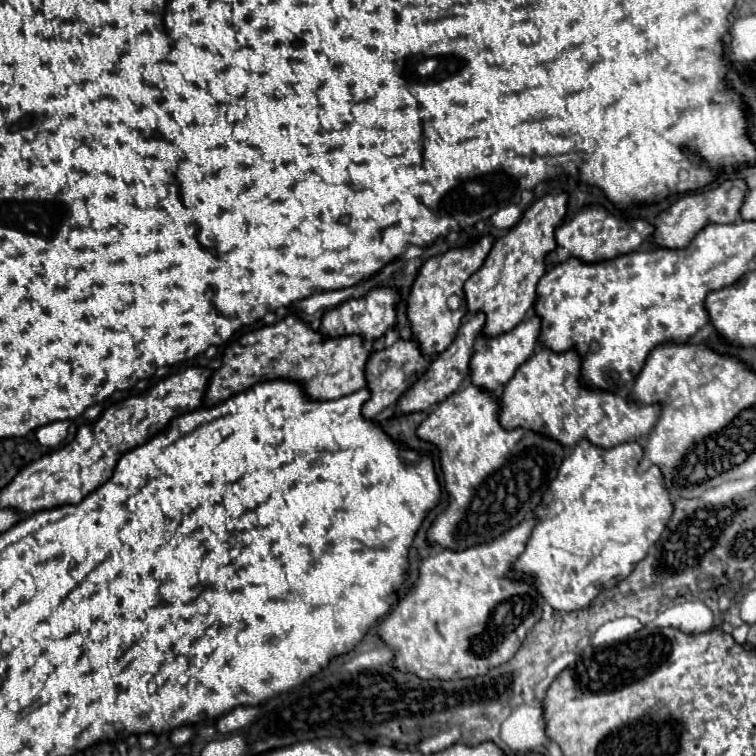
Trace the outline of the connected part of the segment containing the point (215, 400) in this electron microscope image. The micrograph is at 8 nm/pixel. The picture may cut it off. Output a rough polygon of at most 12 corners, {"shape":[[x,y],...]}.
{"shape":[[297,314],[241,336],[205,406],[289,378],[309,398],[367,386],[371,350]]}

